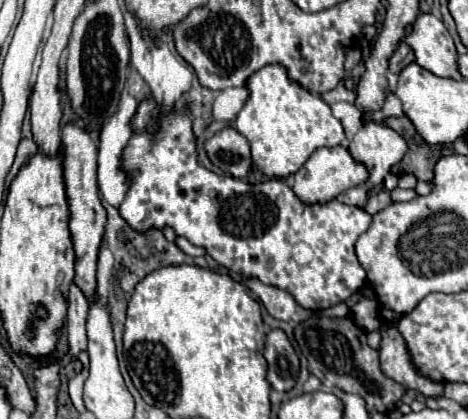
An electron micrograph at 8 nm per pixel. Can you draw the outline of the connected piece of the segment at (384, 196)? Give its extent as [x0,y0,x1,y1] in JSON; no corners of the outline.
[365,189,393,215]

